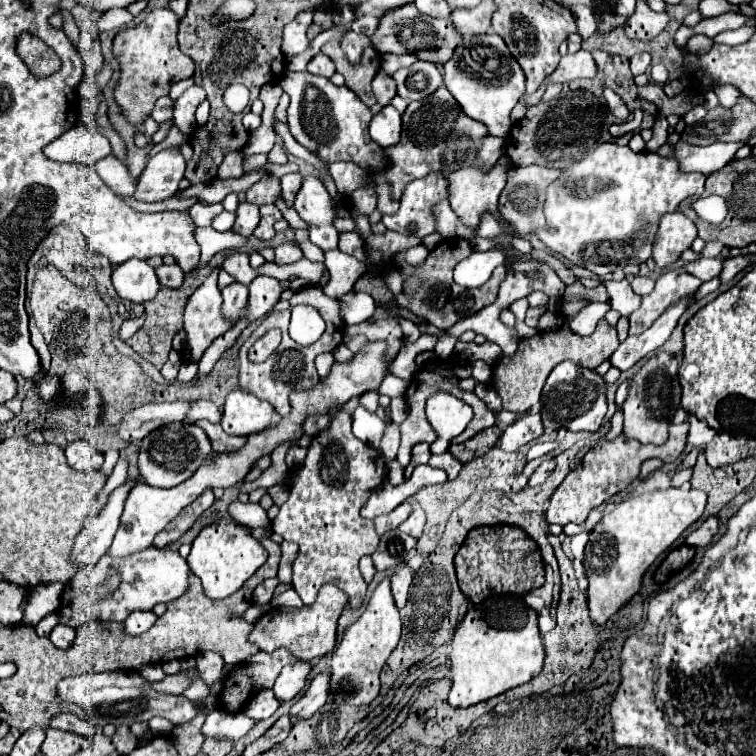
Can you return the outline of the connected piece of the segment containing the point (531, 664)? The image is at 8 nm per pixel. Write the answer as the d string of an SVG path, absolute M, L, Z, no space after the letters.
M528 606L528 610L524 610L524 626L492 626L492 622L484 618L484 610L470 610L464 616L464 620L458 624L458 630L452 638L450 662L452 662L452 690L448 702L456 708L478 704L510 688L530 682L534 676L540 674L544 664L544 646L538 632L538 614Z

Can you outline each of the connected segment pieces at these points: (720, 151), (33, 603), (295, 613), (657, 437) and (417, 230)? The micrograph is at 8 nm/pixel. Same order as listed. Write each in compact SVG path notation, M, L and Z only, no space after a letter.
M678 142L676 158L680 160L682 170L698 170L706 176L724 168L736 154L736 150L744 146L744 142L714 142L710 146L692 146Z
M52 582L52 584L40 584L30 588L30 598L24 608L24 618L22 626L36 626L44 616L52 614L58 610L60 604L60 594L62 594L64 584L62 582Z
M328 584L322 586L318 592L318 598L312 606L302 606L300 610L270 610L264 614L256 624L252 632L252 642L258 644L260 650L272 652L280 646L292 650L296 658L300 660L318 660L326 656L336 646L336 628L338 628L338 616L348 604L348 598L340 592L340 588Z
M656 352L652 358L648 358L648 362L632 376L630 380L630 388L628 388L628 398L624 402L624 436L628 440L638 440L642 444L664 444L668 440L668 416L672 420L672 416L676 414L676 410L680 408L680 382L678 382L678 360L668 354L668 352Z
M432 172L424 178L412 180L402 190L400 210L390 216L382 216L382 222L388 230L400 234L416 234L420 238L434 232L432 206L448 198L448 184L444 172Z

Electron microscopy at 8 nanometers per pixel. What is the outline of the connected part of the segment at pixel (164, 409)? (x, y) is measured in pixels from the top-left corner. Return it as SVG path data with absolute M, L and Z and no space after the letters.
M190 402L144 404L124 414L122 424L118 426L118 436L122 440L142 440L160 426L166 426L170 422L184 422L188 410L190 410Z

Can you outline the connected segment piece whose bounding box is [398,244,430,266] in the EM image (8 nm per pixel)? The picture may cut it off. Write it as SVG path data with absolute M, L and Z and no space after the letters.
M418 244L418 246L410 248L410 250L406 250L404 254L400 254L398 260L406 260L406 262L412 264L412 266L420 266L420 264L426 260L428 252L430 252L430 250L428 250L424 244Z

